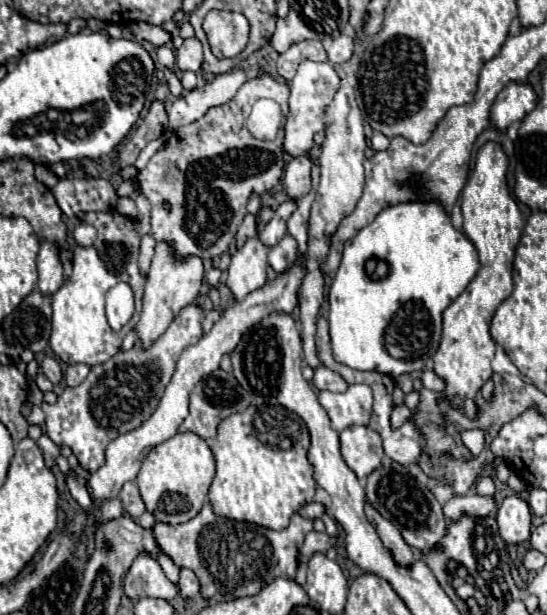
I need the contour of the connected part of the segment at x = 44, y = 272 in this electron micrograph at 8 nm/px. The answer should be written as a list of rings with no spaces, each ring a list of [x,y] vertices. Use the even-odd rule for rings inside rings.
[[[43,240],[37,256],[39,270],[39,290],[43,294],[55,294],[63,284],[63,264],[61,264],[61,246],[53,240]]]

